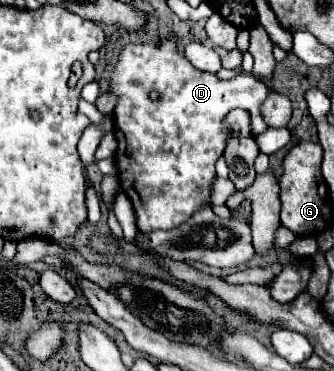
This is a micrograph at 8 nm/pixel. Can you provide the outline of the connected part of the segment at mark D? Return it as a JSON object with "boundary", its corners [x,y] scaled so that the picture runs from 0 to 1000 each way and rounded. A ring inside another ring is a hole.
{"boundary":[[[488,111],[476,121],[458,116],[374,121],[332,197],[326,251],[350,261],[338,332],[344,332],[344,375],[356,385],[344,407],[356,493],[374,526],[386,531],[386,542],[398,547],[410,617],[428,628],[470,623],[470,617],[518,617],[524,606],[560,596],[560,585],[572,585],[572,574],[584,574],[596,553],[626,542],[632,488],[644,477],[644,434],[662,423],[680,380],[698,369],[698,348],[674,332],[674,310],[692,294],[716,288],[751,310],[757,369],[799,348],[799,337],[787,337],[787,315],[775,315],[775,294],[805,251],[805,235],[787,218],[763,213],[746,197],[716,197],[686,218],[668,218],[638,197],[608,197],[584,186],[548,143],[536,143],[524,111]],[[452,245],[482,251],[476,272],[446,267]],[[386,348],[446,348],[446,358],[464,369],[464,407],[428,364]]]}

